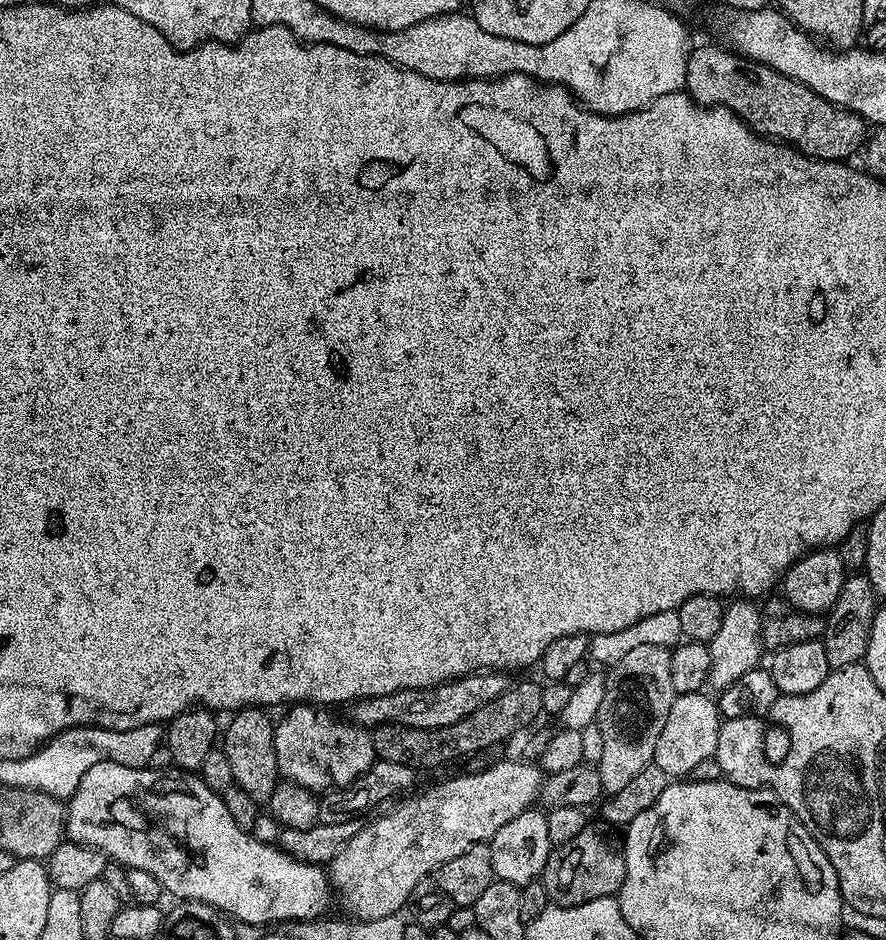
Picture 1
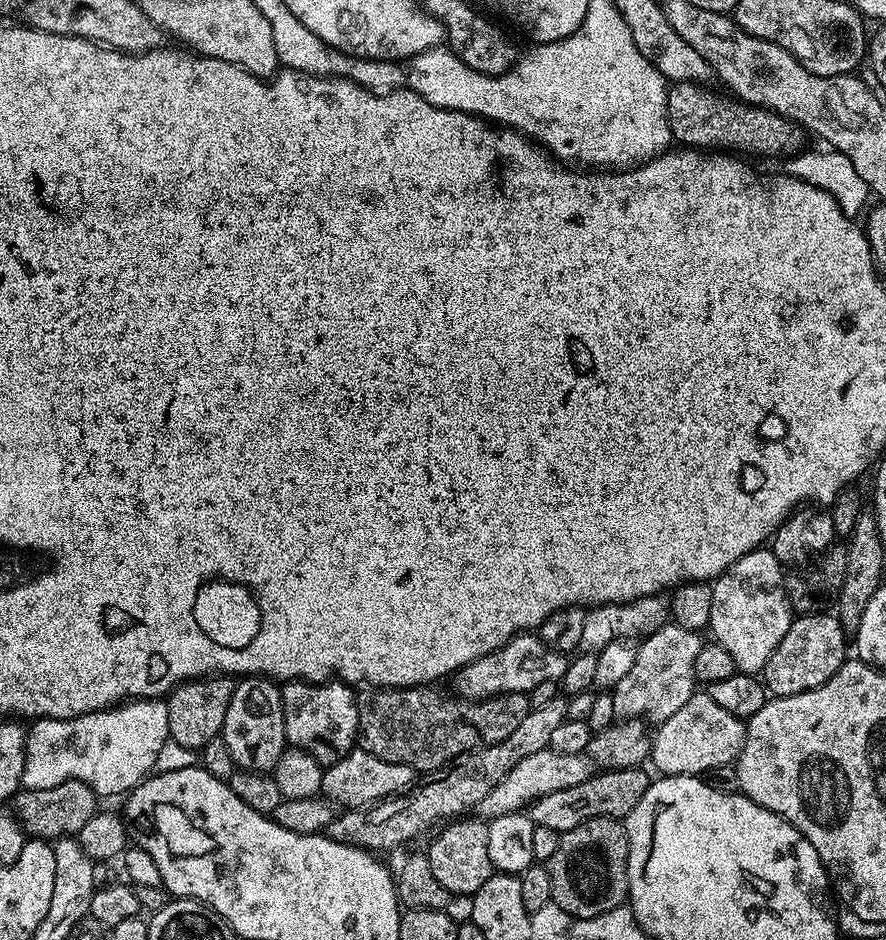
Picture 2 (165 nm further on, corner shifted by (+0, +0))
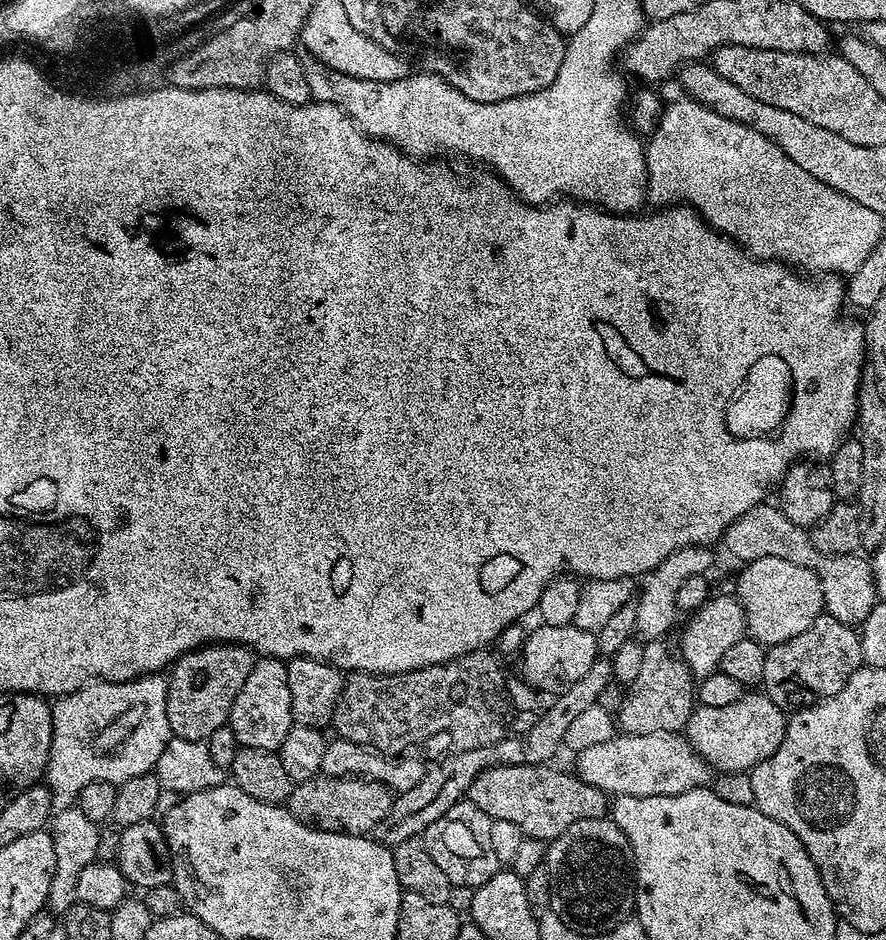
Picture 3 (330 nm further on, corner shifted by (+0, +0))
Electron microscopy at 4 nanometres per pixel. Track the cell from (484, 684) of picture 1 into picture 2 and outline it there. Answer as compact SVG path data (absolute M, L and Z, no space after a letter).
M521 634L507 640L498 650L459 668L454 674L455 695L461 700L488 700L492 696L505 696L511 692L529 694L542 682L556 684L563 681L568 661L565 653L546 647L539 635Z

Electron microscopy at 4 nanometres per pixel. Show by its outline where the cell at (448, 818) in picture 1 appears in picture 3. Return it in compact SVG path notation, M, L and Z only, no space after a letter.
M679 732L662 734L617 734L610 742L589 746L575 753L575 775L582 782L594 786L609 797L673 796L691 788L702 788L709 783L708 763L692 749L690 742Z

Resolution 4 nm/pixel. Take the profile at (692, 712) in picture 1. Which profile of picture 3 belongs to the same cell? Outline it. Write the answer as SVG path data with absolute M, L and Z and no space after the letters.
M748 690L731 706L700 704L693 707L686 738L692 749L708 763L709 769L717 773L748 772L782 746L787 725L785 709L779 708L763 691Z

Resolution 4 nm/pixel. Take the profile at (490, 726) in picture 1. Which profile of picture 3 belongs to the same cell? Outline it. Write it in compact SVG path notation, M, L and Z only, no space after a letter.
M479 648L462 654L447 664L435 664L402 674L351 673L345 679L344 689L336 703L331 727L336 728L335 735L339 739L361 744L363 748L371 748L374 752L389 756L419 750L425 757L443 758L457 756L466 750L488 748L509 735L509 717L514 711L514 704L508 697L504 672L490 653L491 651Z

